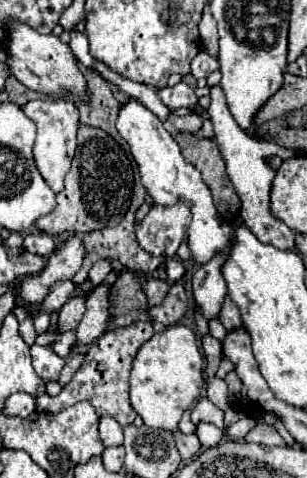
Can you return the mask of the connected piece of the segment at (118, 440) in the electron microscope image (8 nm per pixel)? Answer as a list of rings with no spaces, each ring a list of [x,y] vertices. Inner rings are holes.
[[[100,417],[100,439],[104,443],[104,447],[112,447],[112,445],[122,445],[124,437],[122,437],[122,427],[114,417]]]

